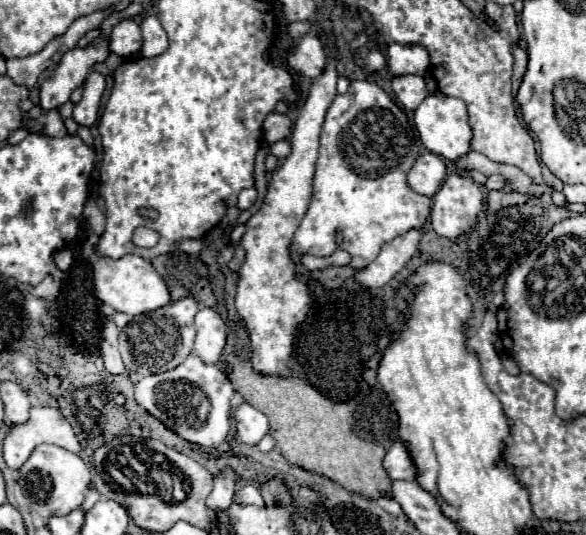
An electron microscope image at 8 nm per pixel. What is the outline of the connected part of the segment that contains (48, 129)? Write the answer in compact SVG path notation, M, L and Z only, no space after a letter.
M48 111L46 113L46 125L44 125L44 135L48 137L64 137L66 135L66 129L64 129L64 123L58 115L58 111Z

